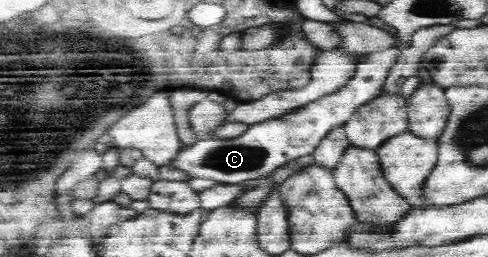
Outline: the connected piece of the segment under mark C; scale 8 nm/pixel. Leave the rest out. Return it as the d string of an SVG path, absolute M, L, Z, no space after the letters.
M394 51L369 53L357 62L354 78L338 92L324 96L282 118L249 125L248 130L238 138L202 139L194 146L179 151L173 159L174 165L194 178L213 178L220 183L235 184L271 174L290 161L312 155L326 135L335 128L343 127L358 108L376 100L383 93L382 88L391 66L396 62L396 56Z

